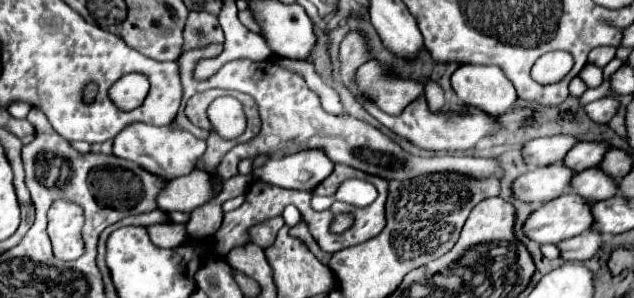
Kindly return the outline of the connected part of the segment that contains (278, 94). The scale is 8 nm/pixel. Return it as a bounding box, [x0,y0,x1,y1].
[172,45,502,179]

